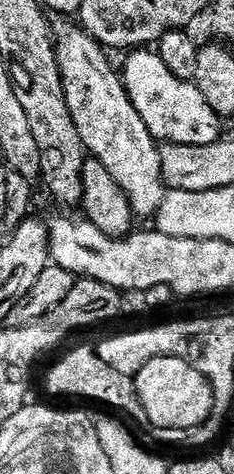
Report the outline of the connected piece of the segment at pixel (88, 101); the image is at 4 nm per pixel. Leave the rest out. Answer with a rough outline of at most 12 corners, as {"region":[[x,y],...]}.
{"region":[[81,26],[52,35],[68,113],[135,216],[168,190],[119,68]]}

